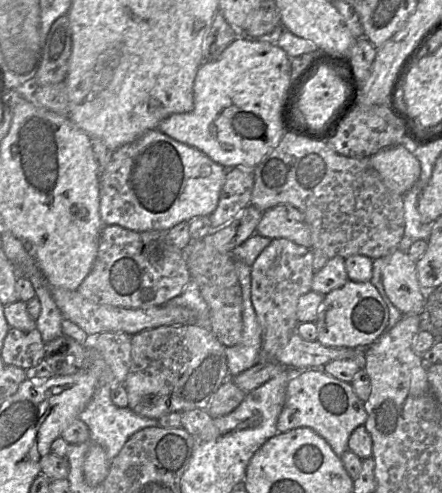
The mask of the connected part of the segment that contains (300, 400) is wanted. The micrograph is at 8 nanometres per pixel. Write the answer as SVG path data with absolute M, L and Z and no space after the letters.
M310 368L297 372L290 378L276 427L279 433L299 427L311 428L340 457L348 450L351 433L358 426L364 426L366 419L364 403L355 394L350 383L328 375L321 368Z

